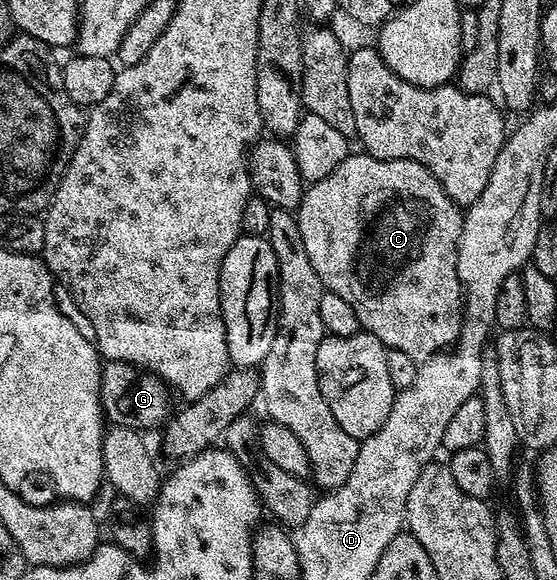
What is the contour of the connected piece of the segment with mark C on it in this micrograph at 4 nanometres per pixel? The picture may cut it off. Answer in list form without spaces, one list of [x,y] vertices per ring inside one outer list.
[[[367,152],[359,153],[349,153],[348,158],[342,160],[342,164],[334,168],[334,172],[330,172],[330,176],[311,183],[305,189],[295,211],[296,223],[302,232],[302,240],[306,243],[310,264],[314,264],[314,272],[318,272],[318,280],[322,280],[325,291],[342,296],[342,300],[346,300],[346,304],[354,308],[354,316],[358,316],[361,327],[367,333],[378,336],[384,347],[406,352],[406,356],[410,356],[419,364],[437,352],[449,349],[460,335],[460,321],[464,319],[464,292],[458,280],[458,244],[464,216],[461,207],[457,206],[454,200],[450,200],[450,196],[446,196],[442,184],[438,184],[436,177],[422,164],[405,158],[375,158]]]

